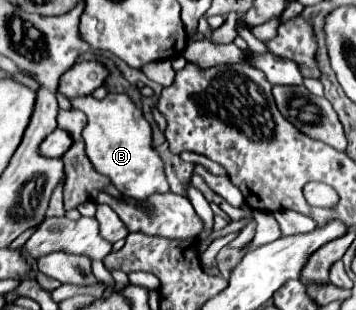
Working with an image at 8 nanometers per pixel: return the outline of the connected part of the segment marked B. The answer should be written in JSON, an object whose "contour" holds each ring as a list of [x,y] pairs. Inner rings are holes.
{"contour":[[[109,93],[101,101],[89,95],[73,99],[71,103],[89,119],[87,127],[83,129],[83,141],[93,167],[99,173],[107,175],[123,195],[143,201],[153,193],[169,192],[163,162],[157,151],[151,147],[151,125],[127,95]]]}

